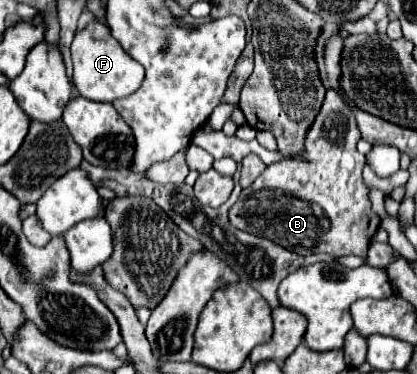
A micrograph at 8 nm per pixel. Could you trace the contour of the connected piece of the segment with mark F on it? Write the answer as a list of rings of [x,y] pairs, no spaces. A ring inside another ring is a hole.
[[[92,20],[84,30],[76,32],[72,42],[72,62],[74,62],[74,86],[80,92],[80,96],[88,100],[112,102],[116,98],[130,96],[140,88],[144,80],[144,68],[122,50],[116,38],[112,38],[110,28],[100,20]]]

